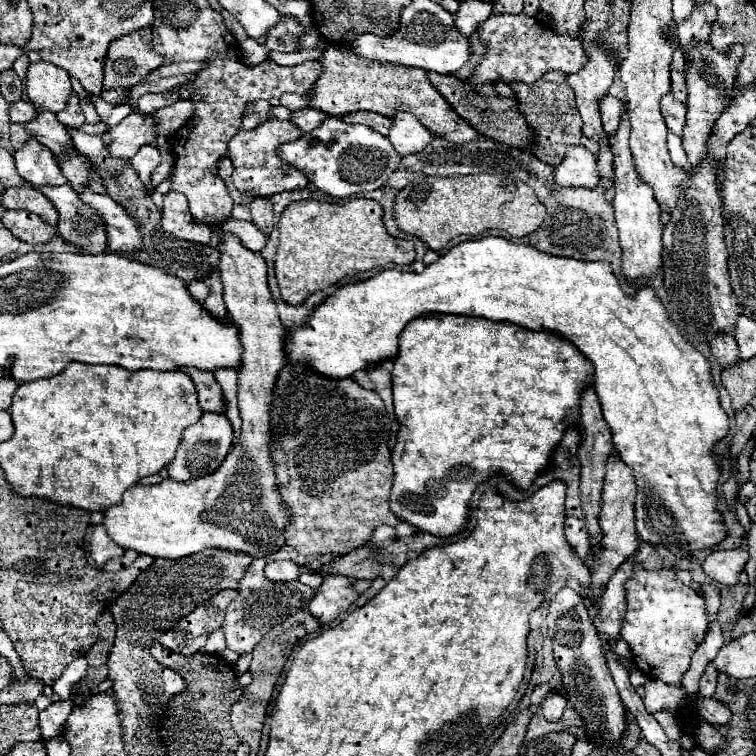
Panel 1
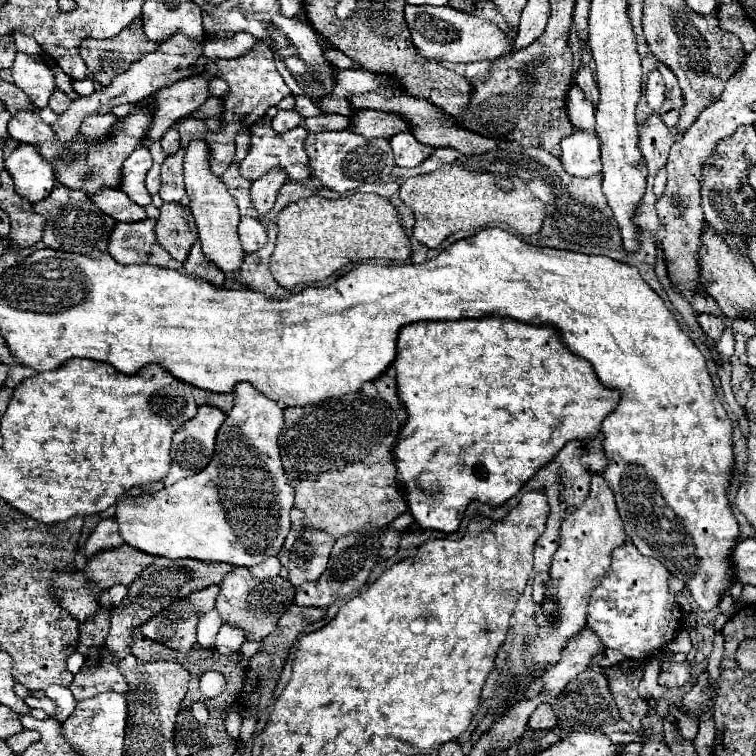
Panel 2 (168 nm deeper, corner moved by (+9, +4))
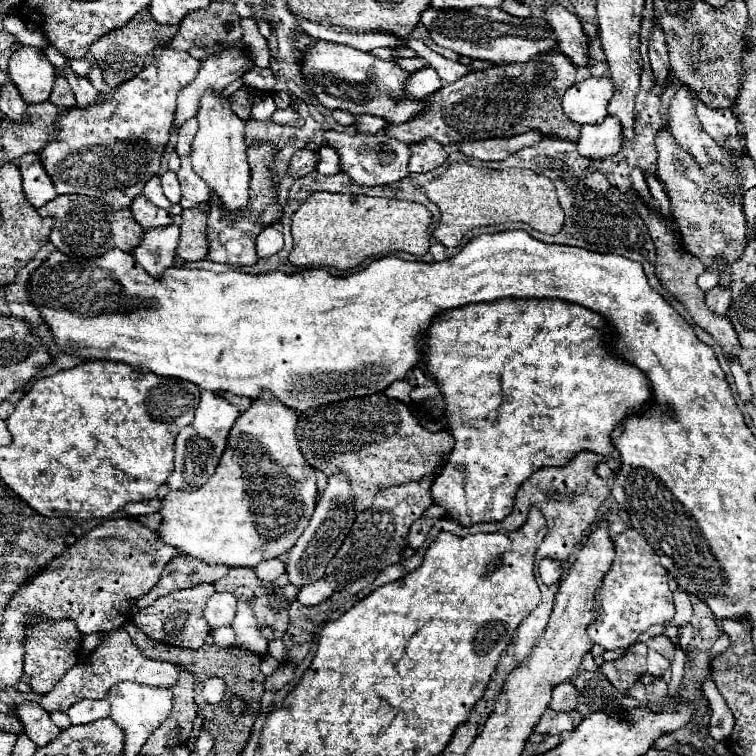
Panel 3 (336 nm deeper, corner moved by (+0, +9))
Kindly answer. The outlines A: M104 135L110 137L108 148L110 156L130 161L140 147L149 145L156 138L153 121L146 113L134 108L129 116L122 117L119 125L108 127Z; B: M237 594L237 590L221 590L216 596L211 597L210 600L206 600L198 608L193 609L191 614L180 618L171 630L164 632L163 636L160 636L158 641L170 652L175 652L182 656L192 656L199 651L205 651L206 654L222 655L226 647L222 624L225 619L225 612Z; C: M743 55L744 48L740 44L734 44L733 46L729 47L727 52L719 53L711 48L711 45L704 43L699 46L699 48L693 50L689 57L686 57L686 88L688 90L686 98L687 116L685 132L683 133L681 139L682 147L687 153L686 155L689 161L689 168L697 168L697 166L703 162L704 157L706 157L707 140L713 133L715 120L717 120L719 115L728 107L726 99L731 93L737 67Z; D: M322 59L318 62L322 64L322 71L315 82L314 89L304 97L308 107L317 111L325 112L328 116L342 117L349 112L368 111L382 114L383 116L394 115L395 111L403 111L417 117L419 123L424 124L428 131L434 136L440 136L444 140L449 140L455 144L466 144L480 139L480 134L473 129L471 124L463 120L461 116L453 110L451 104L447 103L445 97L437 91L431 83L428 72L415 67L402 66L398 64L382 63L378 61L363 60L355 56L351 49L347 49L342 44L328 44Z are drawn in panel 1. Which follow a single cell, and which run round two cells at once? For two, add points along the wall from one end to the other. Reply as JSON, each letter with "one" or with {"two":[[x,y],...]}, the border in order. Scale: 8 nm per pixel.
{"A":"one","B":{"two":[[221,627],[215,629],[206,638],[202,650]]},"C":"one","D":"one"}

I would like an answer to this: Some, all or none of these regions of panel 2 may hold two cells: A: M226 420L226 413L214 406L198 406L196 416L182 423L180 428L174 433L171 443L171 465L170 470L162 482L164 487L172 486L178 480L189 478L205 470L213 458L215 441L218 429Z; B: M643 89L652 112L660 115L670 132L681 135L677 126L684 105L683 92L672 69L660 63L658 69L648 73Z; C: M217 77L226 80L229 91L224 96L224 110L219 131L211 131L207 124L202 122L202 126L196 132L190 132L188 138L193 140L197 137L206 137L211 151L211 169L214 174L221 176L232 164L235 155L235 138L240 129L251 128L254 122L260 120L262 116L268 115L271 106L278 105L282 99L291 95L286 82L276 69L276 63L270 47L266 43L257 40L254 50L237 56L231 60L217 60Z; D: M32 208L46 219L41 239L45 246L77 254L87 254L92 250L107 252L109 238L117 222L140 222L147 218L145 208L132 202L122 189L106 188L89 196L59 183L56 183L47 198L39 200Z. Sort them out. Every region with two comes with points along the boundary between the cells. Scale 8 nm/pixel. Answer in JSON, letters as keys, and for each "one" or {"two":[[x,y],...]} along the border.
{"A":"one","B":{"two":[[658,69],[657,71],[663,80],[664,99],[657,113]]},"C":"one","D":{"two":[[89,196],[104,212],[111,215],[117,221]]}}

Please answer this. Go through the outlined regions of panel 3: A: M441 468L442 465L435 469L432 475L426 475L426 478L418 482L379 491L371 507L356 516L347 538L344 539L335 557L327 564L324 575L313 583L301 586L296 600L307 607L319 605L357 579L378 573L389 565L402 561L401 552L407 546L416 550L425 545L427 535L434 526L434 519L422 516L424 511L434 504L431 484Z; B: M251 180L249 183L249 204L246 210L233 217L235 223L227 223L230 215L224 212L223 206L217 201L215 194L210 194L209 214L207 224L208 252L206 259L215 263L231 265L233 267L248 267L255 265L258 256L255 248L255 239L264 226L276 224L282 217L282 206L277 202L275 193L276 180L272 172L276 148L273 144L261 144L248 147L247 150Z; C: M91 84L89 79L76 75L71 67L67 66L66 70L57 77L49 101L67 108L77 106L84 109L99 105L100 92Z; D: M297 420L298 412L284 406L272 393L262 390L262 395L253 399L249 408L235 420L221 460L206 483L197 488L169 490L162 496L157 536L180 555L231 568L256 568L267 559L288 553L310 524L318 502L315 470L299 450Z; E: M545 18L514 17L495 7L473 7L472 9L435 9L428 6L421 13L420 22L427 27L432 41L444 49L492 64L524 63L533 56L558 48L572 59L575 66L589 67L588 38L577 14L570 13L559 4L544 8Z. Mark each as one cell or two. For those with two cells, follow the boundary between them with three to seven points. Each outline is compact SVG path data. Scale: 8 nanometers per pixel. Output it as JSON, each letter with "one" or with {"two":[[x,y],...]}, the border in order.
{"A":{"two":[[422,517],[410,525],[406,534],[406,543],[408,545]]},"B":"one","C":{"two":[[60,75],[66,79],[70,86],[76,105]]},"D":"one","E":{"two":[[545,17],[553,31],[556,47]]}}

